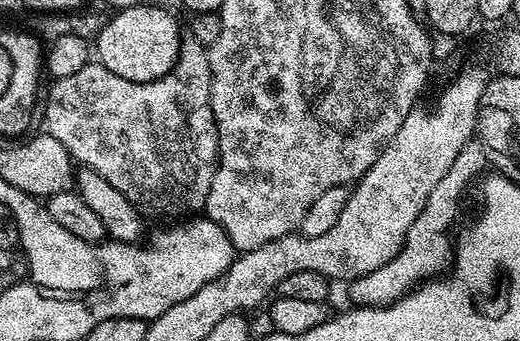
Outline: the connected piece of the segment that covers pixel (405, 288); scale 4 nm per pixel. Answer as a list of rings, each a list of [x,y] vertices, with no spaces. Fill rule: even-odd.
[[[471,141],[464,145],[464,149],[460,149],[456,161],[452,161],[452,169],[448,169],[448,173],[440,177],[436,189],[428,193],[428,201],[424,209],[420,209],[420,217],[412,221],[412,229],[408,229],[400,253],[396,253],[396,257],[392,257],[388,265],[359,279],[349,280],[350,299],[354,307],[388,307],[397,299],[410,294],[423,281],[433,280],[447,270],[452,259],[452,239],[449,239],[446,234],[449,233],[454,217],[458,213],[458,198],[461,197],[466,185],[476,175],[481,176],[487,167],[486,155],[482,152],[481,143]]]

